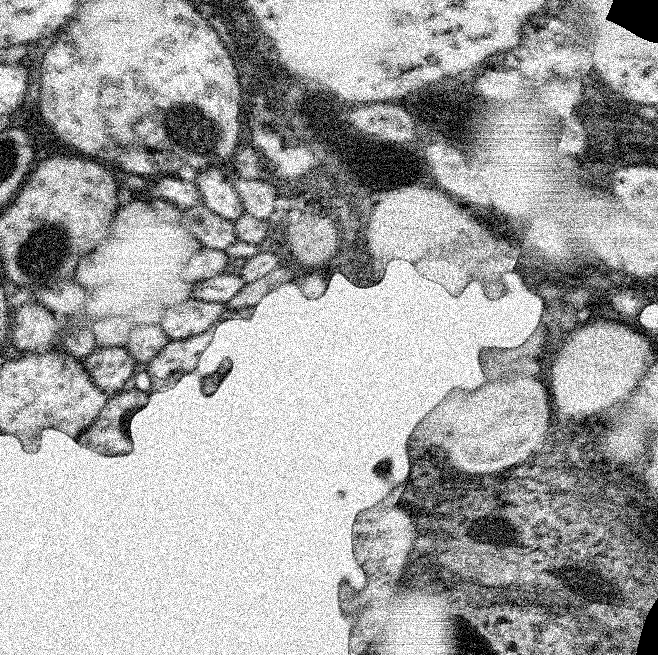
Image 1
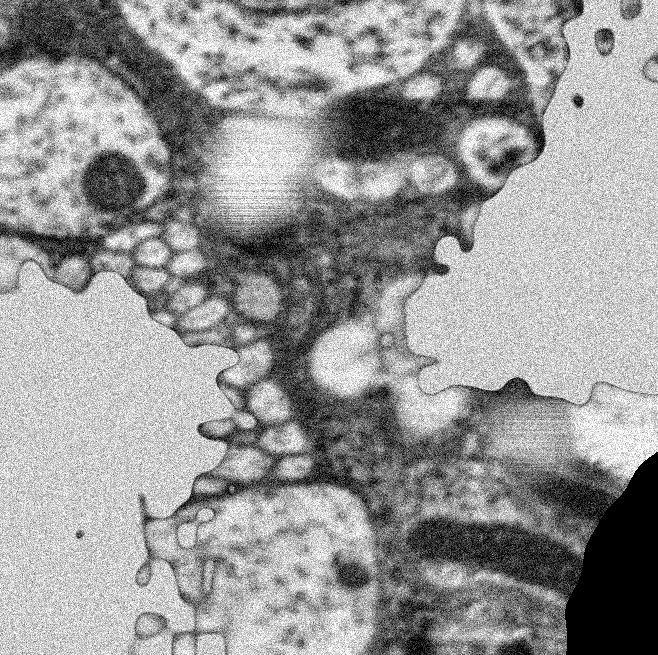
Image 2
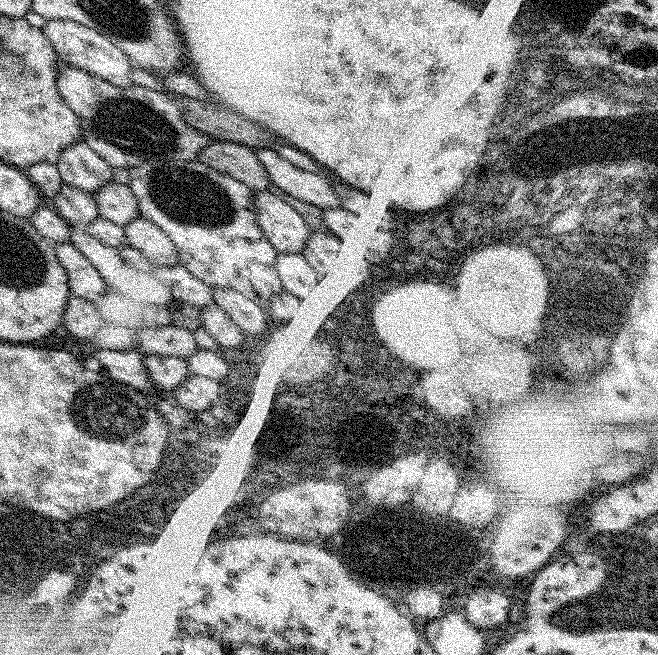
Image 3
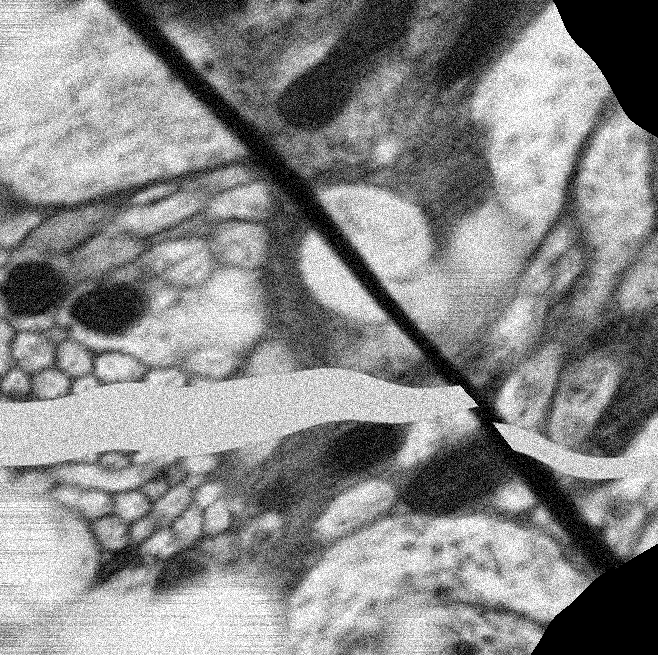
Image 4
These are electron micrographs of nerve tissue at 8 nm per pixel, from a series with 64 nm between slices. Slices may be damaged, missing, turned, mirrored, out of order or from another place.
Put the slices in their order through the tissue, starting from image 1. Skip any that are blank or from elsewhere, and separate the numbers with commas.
1, 4, 3, 2

